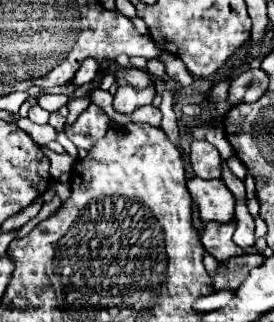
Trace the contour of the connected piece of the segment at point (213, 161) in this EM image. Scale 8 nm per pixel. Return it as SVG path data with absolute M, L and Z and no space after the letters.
M193 141L189 161L193 171L201 179L219 179L221 177L221 155L207 141Z

